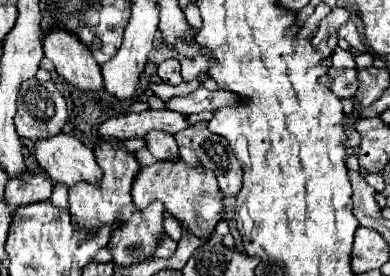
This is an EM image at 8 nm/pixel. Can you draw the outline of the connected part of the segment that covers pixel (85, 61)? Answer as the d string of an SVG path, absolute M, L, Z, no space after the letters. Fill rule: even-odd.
M52 32L42 44L46 58L54 62L56 74L70 86L80 92L104 90L98 62L78 44L78 40L74 40L74 36L70 36L70 32Z

